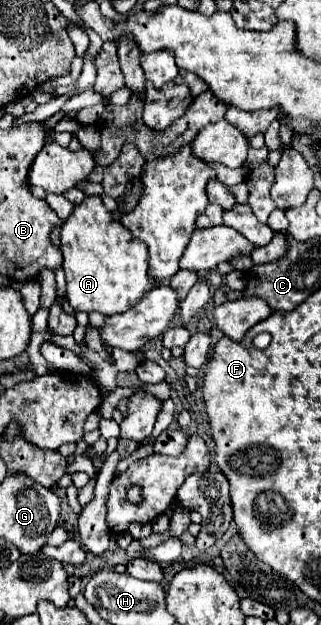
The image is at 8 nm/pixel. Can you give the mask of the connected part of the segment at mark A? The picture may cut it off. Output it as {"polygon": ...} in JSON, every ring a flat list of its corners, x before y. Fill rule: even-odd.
{"polygon":[[89,195,83,199,83,203,75,205,73,213,67,217,67,221,61,227,61,251,63,251,63,267,67,275,67,299,73,309,91,313,99,311,103,315,115,315,123,313,141,301,145,293,153,287,153,281,147,275,149,263,147,263,147,249,145,243,133,239,133,235,109,213,97,195]]}

